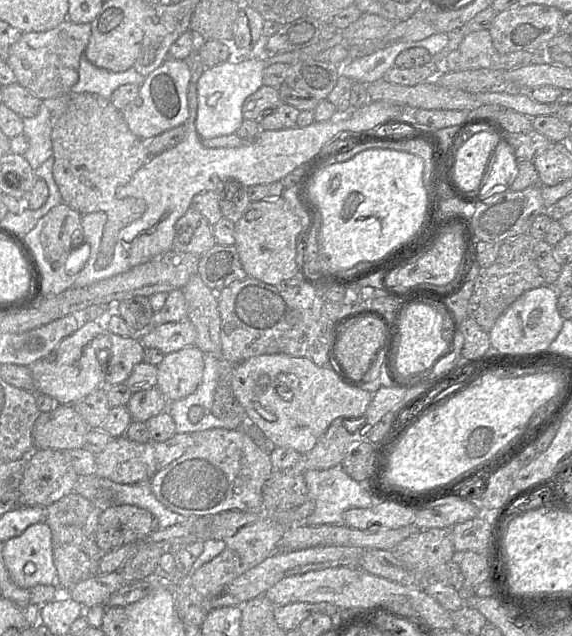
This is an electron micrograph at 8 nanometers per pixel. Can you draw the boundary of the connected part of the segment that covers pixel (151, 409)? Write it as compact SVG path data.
M157 387L133 393L126 407L132 421L146 422L167 410L169 401Z

